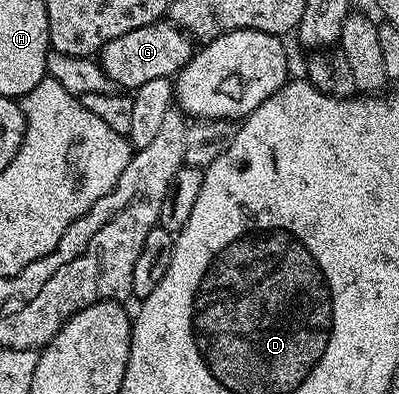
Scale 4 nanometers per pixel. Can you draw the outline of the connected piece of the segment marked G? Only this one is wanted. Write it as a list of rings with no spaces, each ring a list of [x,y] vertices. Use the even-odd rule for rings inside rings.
[[[170,21],[150,23],[104,43],[98,52],[97,62],[112,84],[120,83],[123,86],[120,88],[134,89],[145,85],[145,81],[178,76],[180,69],[191,60],[193,46],[190,42],[192,40]]]

